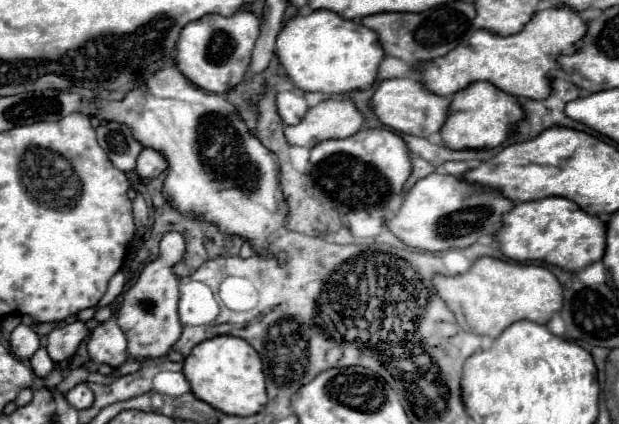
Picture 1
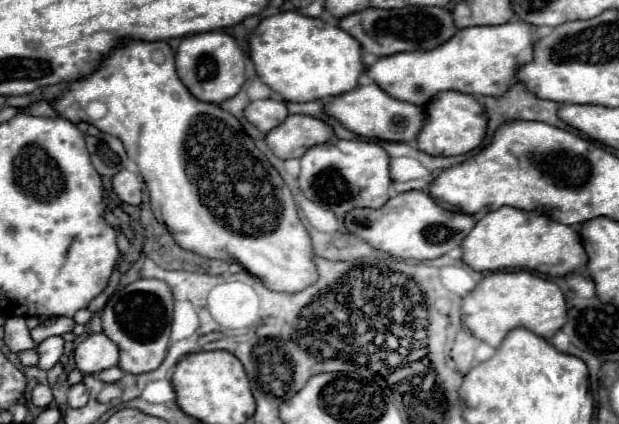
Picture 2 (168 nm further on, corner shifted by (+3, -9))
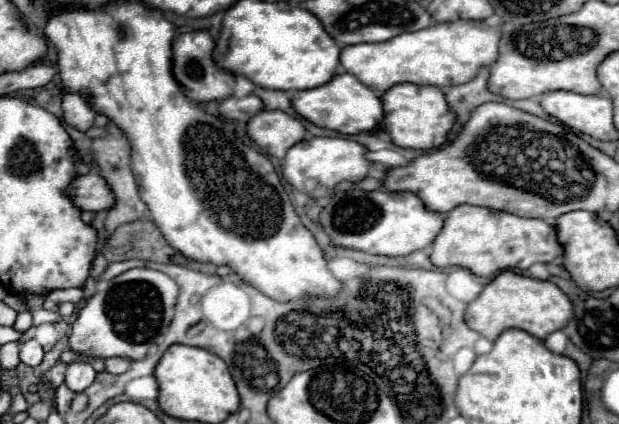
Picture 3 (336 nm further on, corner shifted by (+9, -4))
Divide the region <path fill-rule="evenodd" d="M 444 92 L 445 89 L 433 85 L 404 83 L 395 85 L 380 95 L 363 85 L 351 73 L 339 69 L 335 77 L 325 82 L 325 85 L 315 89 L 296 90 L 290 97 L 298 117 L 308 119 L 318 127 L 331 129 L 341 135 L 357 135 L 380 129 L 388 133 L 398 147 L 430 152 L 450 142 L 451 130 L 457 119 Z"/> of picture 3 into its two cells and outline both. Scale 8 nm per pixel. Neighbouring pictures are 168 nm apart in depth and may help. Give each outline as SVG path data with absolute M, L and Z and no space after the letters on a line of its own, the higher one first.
M344 69L339 72L325 85L315 89L296 90L290 94L293 108L298 117L308 119L318 127L325 127L341 135L357 135L367 131L377 131L385 117L381 95L377 94L367 85L363 85L357 77Z
M404 83L395 85L381 95L385 117L380 130L391 136L391 141L405 149L423 152L437 150L451 140L451 130L457 115L446 101L445 89L433 85L414 85Z

